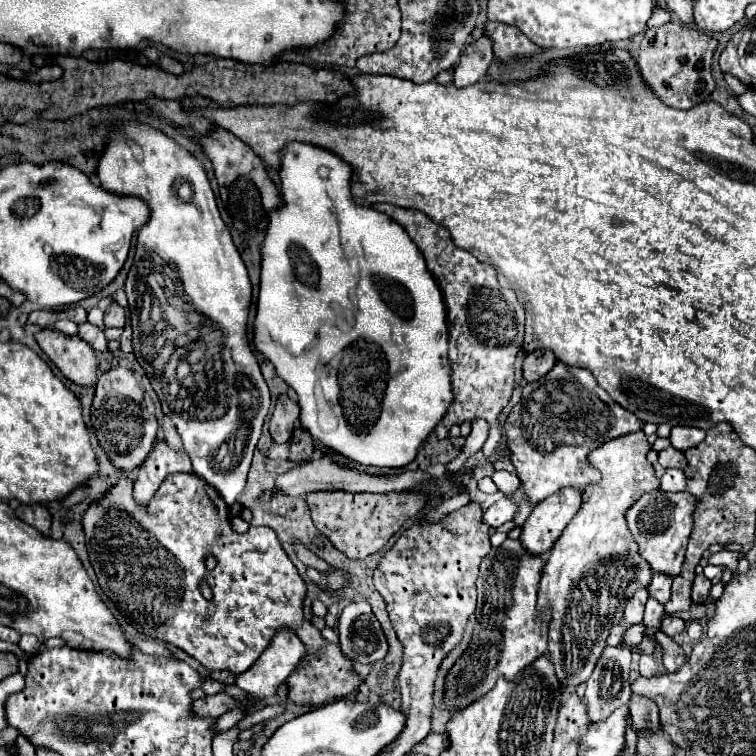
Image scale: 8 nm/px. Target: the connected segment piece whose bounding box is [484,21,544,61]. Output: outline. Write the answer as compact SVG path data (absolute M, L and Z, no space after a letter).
M488 21L486 23L486 35L492 35L494 39L494 53L500 61L512 61L514 57L532 57L536 53L542 53L538 45L534 45L518 27Z

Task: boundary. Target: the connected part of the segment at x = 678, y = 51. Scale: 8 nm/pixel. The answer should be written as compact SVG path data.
M666 23L644 33L634 57L646 83L656 91L656 95L660 95L660 99L664 99L664 103L676 109L690 109L700 101L708 101L716 87L712 75L712 55L716 47L718 39L712 35L686 25Z

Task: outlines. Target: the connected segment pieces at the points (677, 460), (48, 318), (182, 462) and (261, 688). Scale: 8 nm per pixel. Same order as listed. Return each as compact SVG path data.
M668 447L668 449L664 449L664 451L660 451L658 453L658 463L662 465L662 467L678 467L678 469L684 469L686 465L688 465L688 461L686 461L686 457L684 457L684 451L680 451L680 449L676 449L676 447Z
M36 311L36 313L32 313L30 315L30 323L36 323L36 325L40 325L40 327L46 327L48 323L52 323L52 321L56 321L58 317L56 317L56 313L52 313L52 311Z
M156 441L154 449L140 465L138 477L134 481L136 501L148 503L148 499L152 499L152 495L156 493L156 487L160 487L164 477L178 471L184 471L184 473L192 471L186 451L174 451L168 447L166 441Z
M280 629L272 637L258 661L236 677L236 685L248 693L250 701L262 701L294 671L306 655L306 647L292 629Z

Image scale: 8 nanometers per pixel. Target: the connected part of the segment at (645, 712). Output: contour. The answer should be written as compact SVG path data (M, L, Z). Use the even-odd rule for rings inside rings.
M632 695L630 707L632 707L632 729L636 733L648 731L648 729L652 729L652 731L658 731L660 729L658 707L656 707L654 701L650 701L646 697Z

